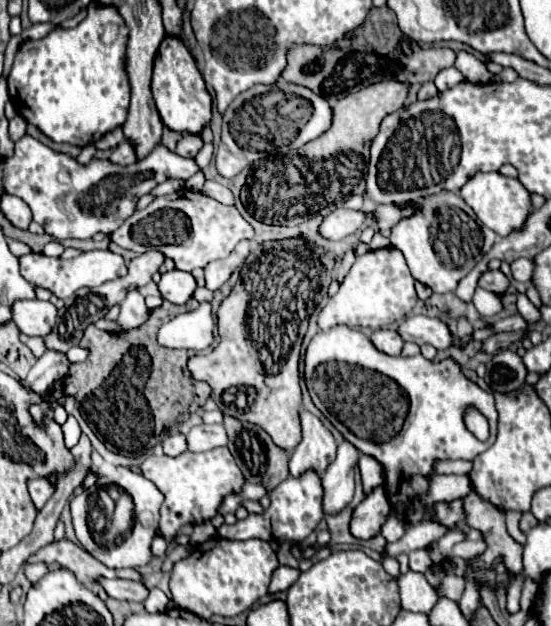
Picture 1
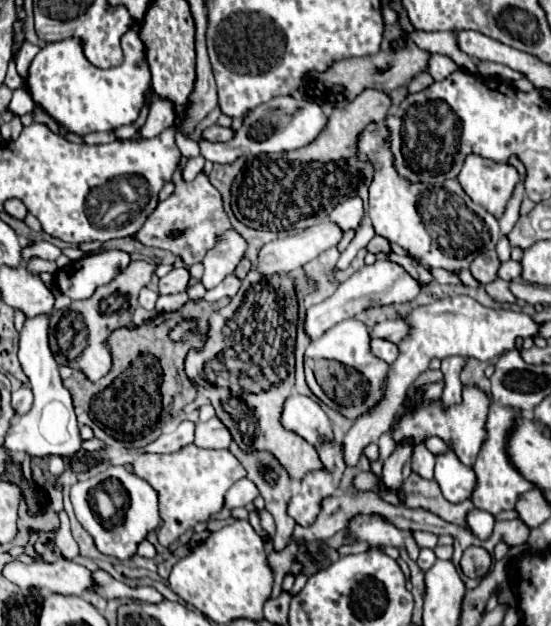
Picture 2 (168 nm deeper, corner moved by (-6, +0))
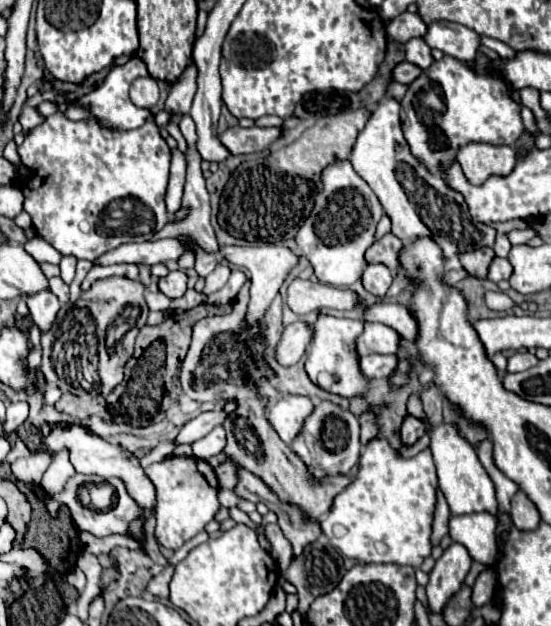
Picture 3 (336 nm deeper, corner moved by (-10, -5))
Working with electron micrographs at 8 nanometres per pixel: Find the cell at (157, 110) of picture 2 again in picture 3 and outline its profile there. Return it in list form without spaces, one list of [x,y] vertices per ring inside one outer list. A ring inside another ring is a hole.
[[[190,62],[188,68],[178,78],[178,84],[172,86],[172,92],[170,92],[168,100],[166,100],[168,110],[172,110],[176,114],[190,112],[194,92],[196,92],[196,78],[198,78],[198,68],[196,68],[194,62]]]

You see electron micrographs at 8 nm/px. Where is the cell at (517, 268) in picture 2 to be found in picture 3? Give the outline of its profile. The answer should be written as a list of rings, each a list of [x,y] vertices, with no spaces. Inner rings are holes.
[[[494,258],[490,268],[488,268],[488,280],[492,282],[500,282],[500,280],[508,280],[512,274],[512,266],[506,258]]]

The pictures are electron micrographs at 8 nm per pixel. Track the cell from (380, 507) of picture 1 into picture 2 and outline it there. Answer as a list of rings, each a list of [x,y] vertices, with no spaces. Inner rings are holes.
[[[402,443],[396,447],[396,451],[384,461],[382,467],[382,481],[384,487],[392,493],[398,493],[402,489],[402,483],[408,479],[408,475],[412,473],[412,465],[410,465],[410,457],[412,457],[412,447],[408,443]]]

